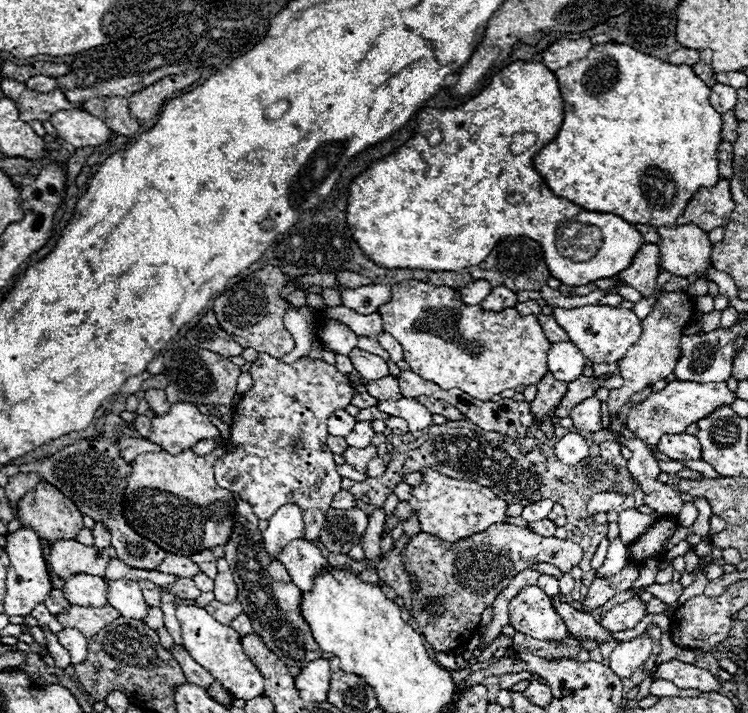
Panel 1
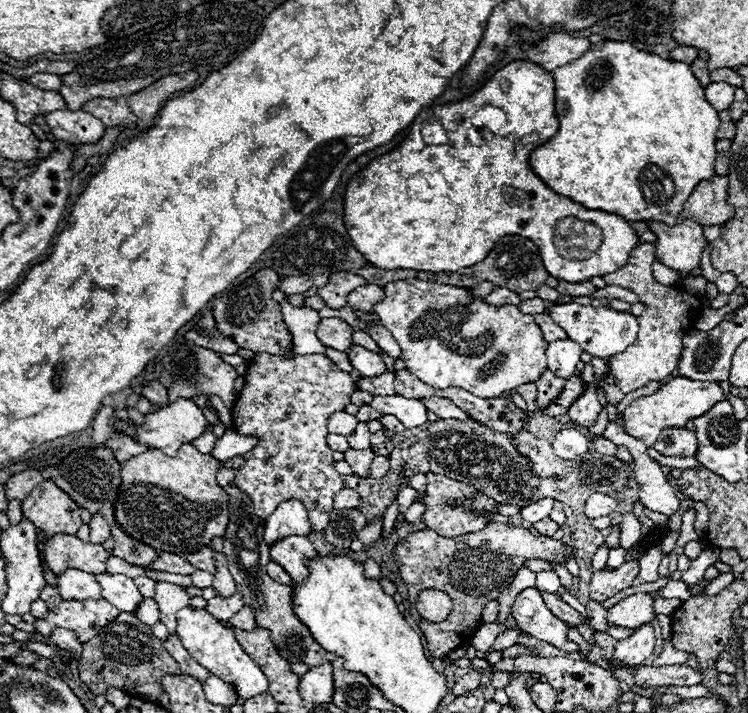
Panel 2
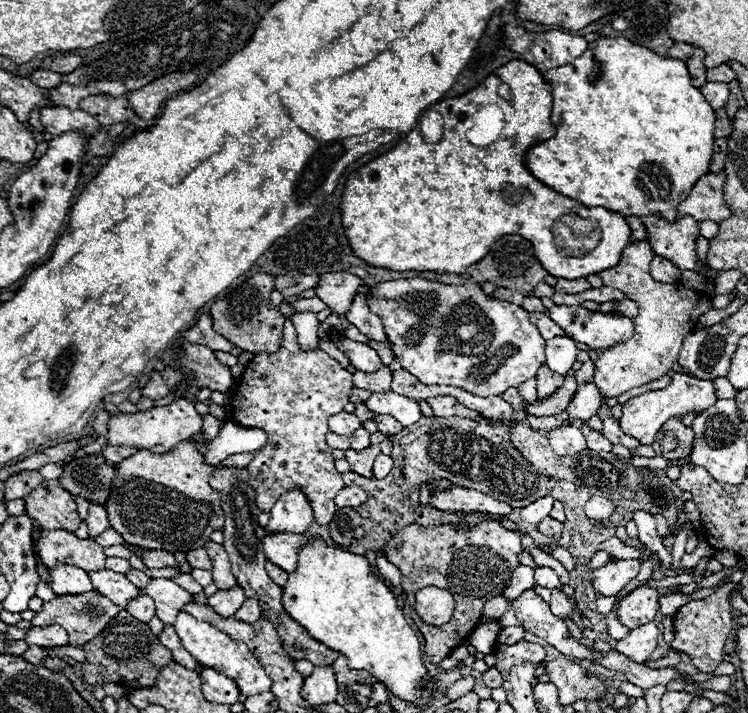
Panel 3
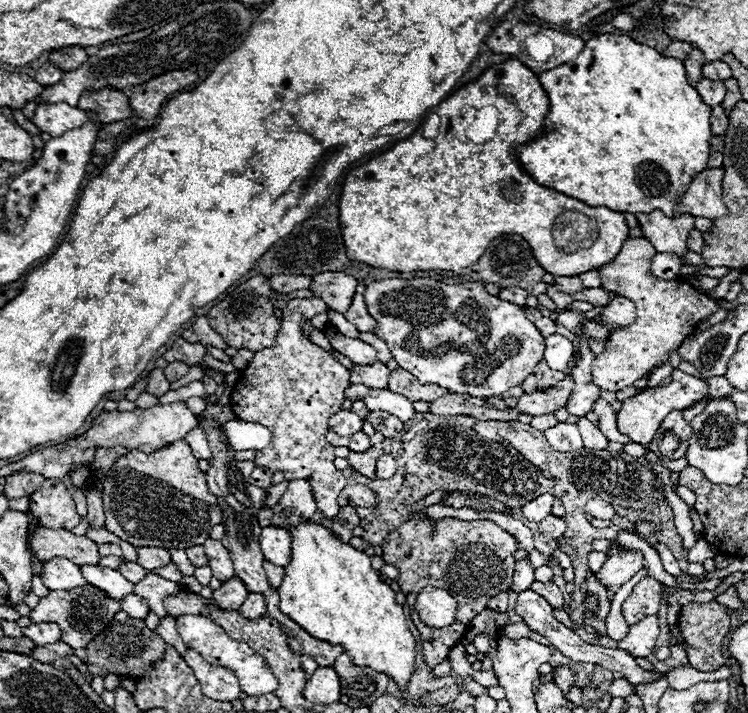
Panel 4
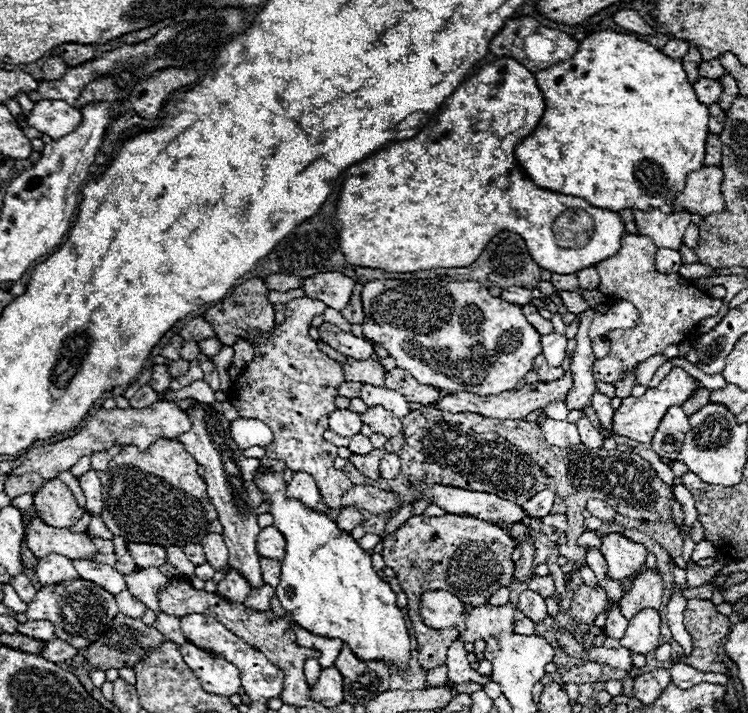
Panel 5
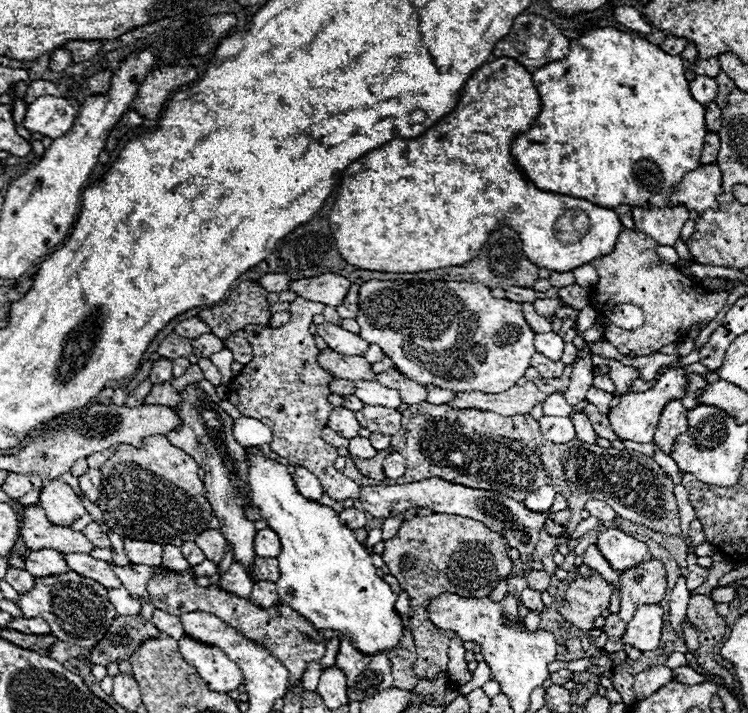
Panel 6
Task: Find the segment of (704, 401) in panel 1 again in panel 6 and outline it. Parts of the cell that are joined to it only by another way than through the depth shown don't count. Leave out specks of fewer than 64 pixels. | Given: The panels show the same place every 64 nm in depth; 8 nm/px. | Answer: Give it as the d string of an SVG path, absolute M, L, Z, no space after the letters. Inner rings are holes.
M672 368L666 374L662 374L660 380L650 390L646 390L642 394L628 392L628 394L620 396L620 404L616 408L612 408L608 414L610 426L612 426L614 434L622 440L634 440L640 444L652 442L652 436L654 436L656 426L658 426L664 404L668 404L672 400L682 400L684 394L686 394L686 372L682 368Z

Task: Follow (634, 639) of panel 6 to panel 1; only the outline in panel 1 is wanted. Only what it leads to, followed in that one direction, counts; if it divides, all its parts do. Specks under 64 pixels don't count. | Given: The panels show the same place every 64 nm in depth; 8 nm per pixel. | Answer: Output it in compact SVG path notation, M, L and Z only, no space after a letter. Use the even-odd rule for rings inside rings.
M648 634L630 640L630 642L620 642L612 656L610 656L610 668L616 672L620 678L630 678L652 654L652 640Z

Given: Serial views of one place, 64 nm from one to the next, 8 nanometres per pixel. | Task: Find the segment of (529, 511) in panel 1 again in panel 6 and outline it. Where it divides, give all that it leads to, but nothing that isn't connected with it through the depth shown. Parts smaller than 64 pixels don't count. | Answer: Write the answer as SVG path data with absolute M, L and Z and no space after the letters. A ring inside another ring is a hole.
M542 486L524 500L524 506L532 512L548 512L554 502L554 496L556 496L556 490L552 490L550 486Z

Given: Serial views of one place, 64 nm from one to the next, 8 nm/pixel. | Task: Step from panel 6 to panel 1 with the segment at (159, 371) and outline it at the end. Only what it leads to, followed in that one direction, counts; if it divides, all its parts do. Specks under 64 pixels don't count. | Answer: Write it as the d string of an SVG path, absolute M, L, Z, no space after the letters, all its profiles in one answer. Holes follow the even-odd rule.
M146 390L146 402L156 416L164 416L170 410L170 402L166 400L164 390Z

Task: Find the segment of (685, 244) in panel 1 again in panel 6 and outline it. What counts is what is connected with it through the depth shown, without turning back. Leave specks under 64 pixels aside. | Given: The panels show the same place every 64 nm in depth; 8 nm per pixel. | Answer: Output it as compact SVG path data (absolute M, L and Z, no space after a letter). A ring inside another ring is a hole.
M632 206L632 216L638 232L654 238L660 246L674 246L682 226L688 220L688 208L650 208Z

